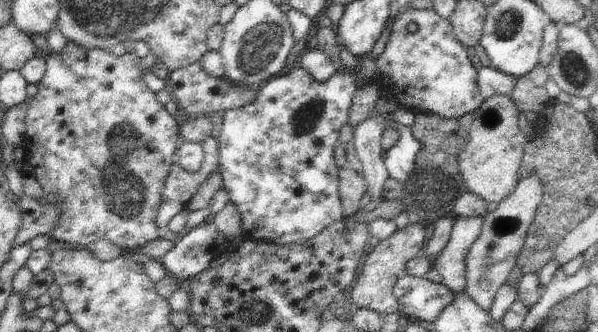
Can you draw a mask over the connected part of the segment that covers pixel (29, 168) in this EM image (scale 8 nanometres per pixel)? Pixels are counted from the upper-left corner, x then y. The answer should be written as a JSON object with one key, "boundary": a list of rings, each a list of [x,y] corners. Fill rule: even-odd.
{"boundary":[[[68,40],[67,45],[57,51],[57,53],[50,52],[46,55],[46,69],[43,79],[39,81],[37,93],[33,95],[29,109],[27,109],[27,116],[25,117],[25,134],[23,143],[20,144],[27,159],[25,163],[21,163],[19,171],[22,176],[34,177],[43,189],[46,197],[53,195],[59,197],[57,205],[64,205],[64,211],[59,215],[61,222],[55,231],[51,231],[50,236],[54,241],[54,246],[72,244],[75,248],[87,248],[89,245],[96,243],[99,240],[111,241],[114,245],[121,247],[124,251],[129,249],[139,249],[151,241],[159,238],[160,230],[156,223],[160,202],[162,199],[162,192],[164,189],[165,181],[169,176],[171,165],[175,162],[173,155],[175,149],[178,149],[181,142],[180,126],[177,121],[172,118],[166,111],[165,107],[156,101],[155,93],[145,84],[145,75],[150,73],[150,70],[141,67],[140,58],[134,53],[125,53],[121,57],[117,57],[110,50],[105,49],[85,49],[77,43]]]}

